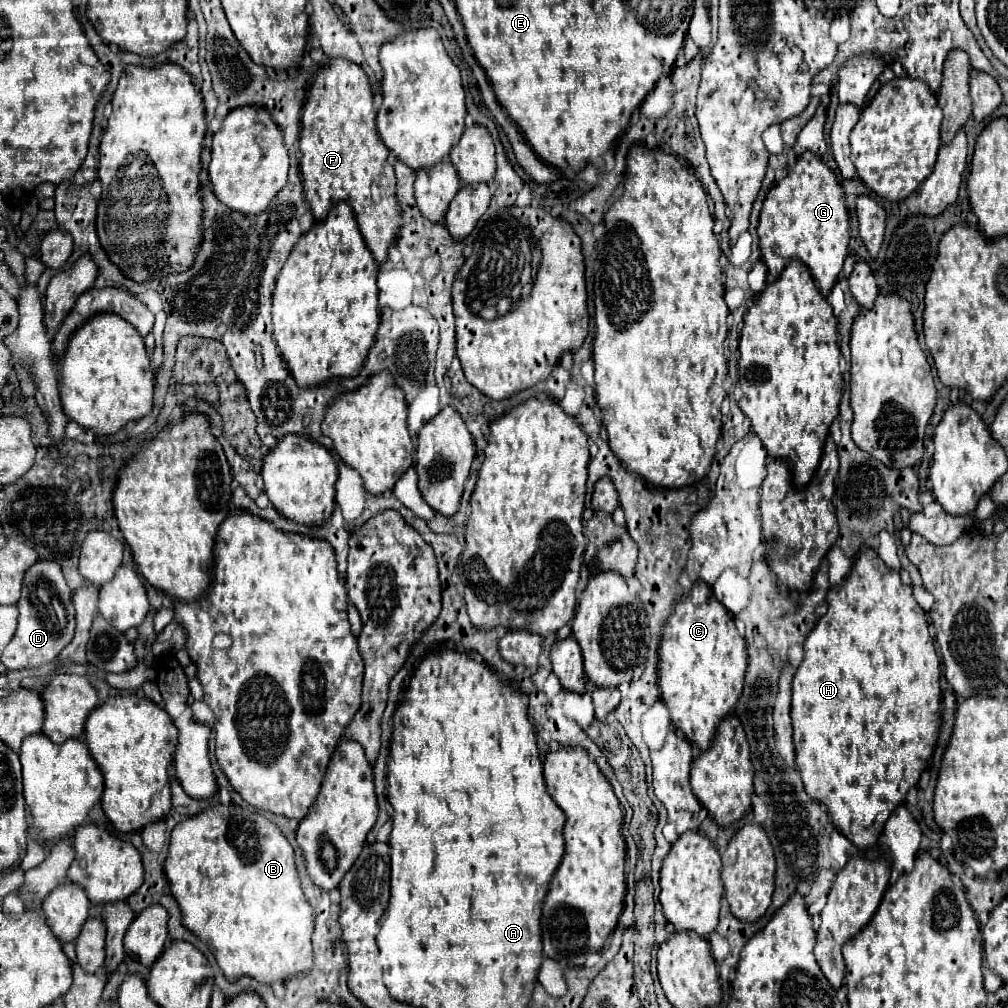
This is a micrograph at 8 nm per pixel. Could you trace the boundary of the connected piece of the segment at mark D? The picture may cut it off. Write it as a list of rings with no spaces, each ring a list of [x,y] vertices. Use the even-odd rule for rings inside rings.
[[[36,562],[28,570],[28,574],[24,576],[18,610],[18,630],[2,654],[2,664],[6,666],[6,670],[36,668],[40,664],[54,662],[60,650],[72,640],[76,628],[72,594],[56,562]]]

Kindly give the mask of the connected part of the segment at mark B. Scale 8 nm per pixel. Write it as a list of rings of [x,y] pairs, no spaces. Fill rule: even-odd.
[[[216,804],[212,810],[188,818],[172,830],[164,870],[170,892],[182,910],[182,924],[208,946],[230,982],[250,976],[260,984],[272,986],[278,980],[284,982],[312,970],[314,910],[300,886],[294,848],[274,822],[256,812],[246,810],[244,814],[240,806]]]

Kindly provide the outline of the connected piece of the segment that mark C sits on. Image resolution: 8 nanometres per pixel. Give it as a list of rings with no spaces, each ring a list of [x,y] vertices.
[[[698,582],[688,596],[674,604],[662,632],[658,658],[658,684],[672,724],[688,742],[708,750],[718,724],[734,710],[742,694],[748,654],[734,626],[734,616],[714,598],[704,582]]]

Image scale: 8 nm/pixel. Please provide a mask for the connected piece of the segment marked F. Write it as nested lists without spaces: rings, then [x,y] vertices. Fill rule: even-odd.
[[[336,58],[316,72],[302,106],[300,150],[304,196],[314,218],[322,220],[334,204],[348,202],[372,256],[378,264],[386,262],[388,250],[398,240],[402,208],[396,198],[394,166],[388,162],[390,150],[376,132],[372,88],[366,72],[354,62]]]

